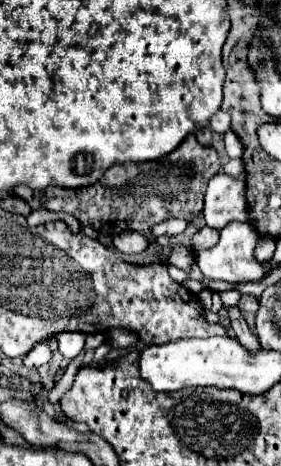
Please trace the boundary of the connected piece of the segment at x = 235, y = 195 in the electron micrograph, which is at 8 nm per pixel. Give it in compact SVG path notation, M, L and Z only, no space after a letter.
M216 173L208 181L204 197L204 219L206 225L222 229L230 221L248 221L244 215L246 183L226 173Z

